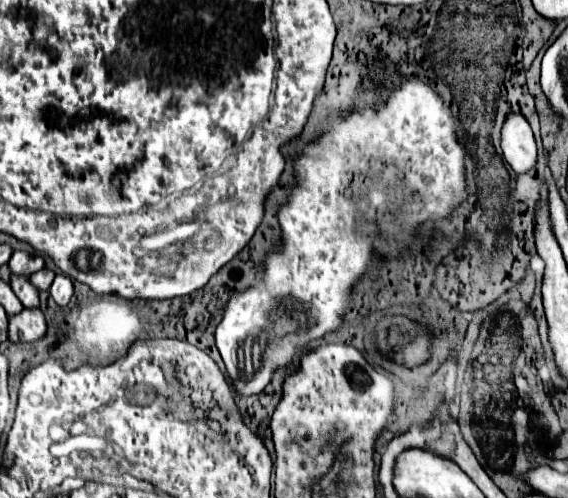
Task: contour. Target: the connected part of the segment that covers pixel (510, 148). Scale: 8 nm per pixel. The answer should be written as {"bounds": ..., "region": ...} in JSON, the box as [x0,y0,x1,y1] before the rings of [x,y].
{"bounds":[501,115,537,175],"region":[[[511,115],[501,131],[501,149],[505,161],[517,175],[529,173],[537,165],[537,143],[525,117]]]}

